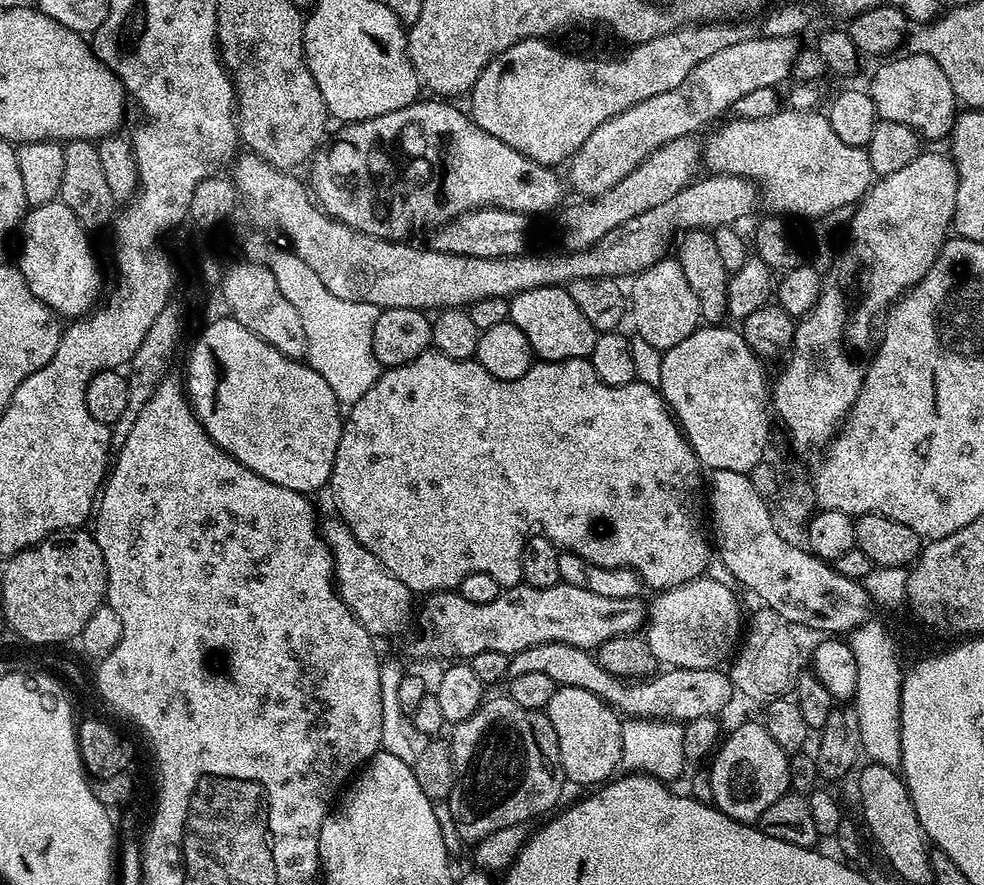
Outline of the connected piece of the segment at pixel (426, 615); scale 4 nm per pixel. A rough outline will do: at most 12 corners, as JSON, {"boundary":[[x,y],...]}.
{"boundary":[[521,582],[418,608],[412,648],[444,662],[639,633],[643,599]]}

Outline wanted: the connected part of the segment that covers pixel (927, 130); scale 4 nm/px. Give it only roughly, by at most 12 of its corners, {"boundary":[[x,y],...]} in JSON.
{"boundary":[[913,52],[881,63],[876,115],[945,139],[958,101],[942,66]]}

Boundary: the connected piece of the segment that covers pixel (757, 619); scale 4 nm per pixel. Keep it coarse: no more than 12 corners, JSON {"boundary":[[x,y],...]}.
{"boundary":[[760,606],[728,673],[767,704],[795,691],[804,665],[795,625]]}

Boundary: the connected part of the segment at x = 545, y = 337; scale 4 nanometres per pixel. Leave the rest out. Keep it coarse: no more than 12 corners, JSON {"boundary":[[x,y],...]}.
{"boundary":[[567,287],[508,300],[541,361],[583,360],[596,327]]}

